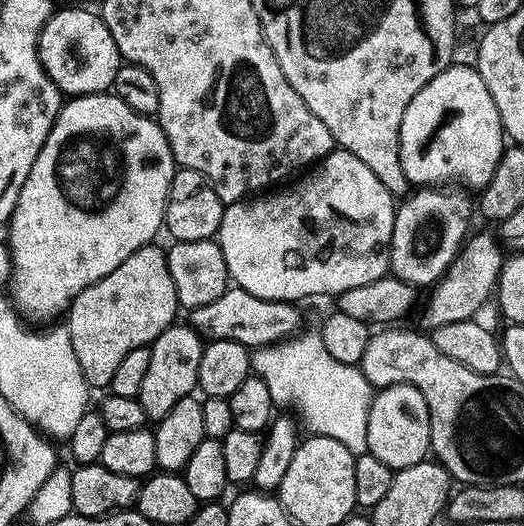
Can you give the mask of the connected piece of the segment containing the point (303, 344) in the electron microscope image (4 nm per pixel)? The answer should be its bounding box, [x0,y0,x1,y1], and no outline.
[250,332,374,455]

